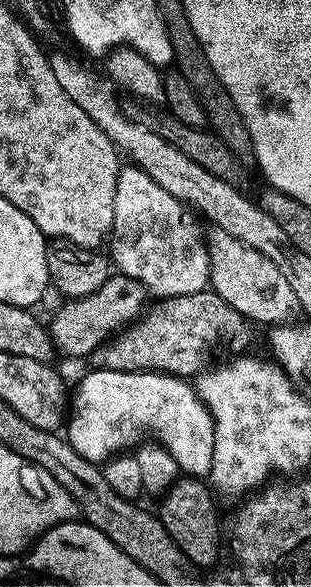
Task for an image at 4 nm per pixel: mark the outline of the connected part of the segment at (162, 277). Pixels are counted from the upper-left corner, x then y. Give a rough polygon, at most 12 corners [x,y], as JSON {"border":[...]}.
{"border":[[120,166],[109,255],[159,297],[208,290],[202,225]]}

